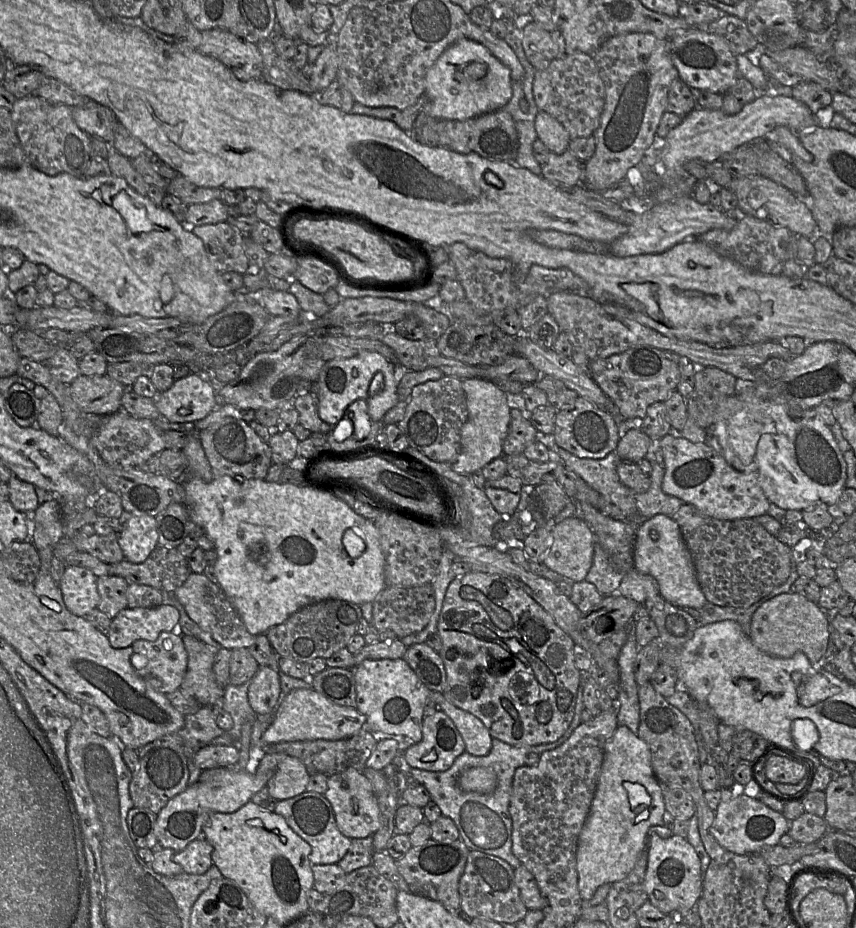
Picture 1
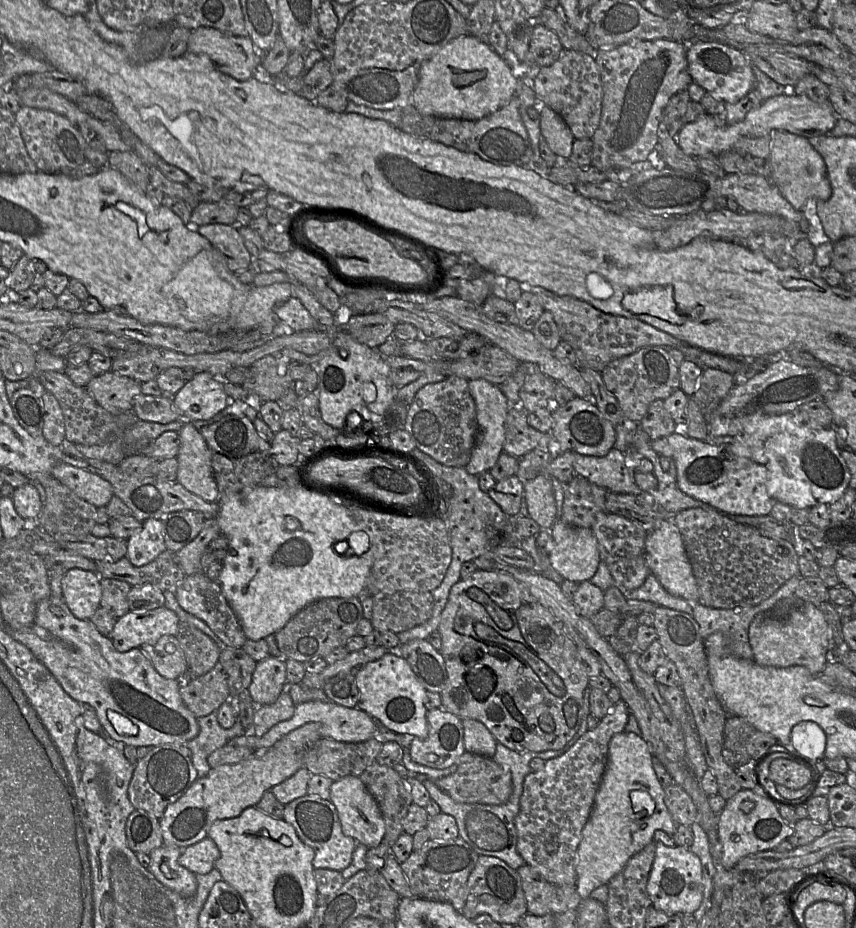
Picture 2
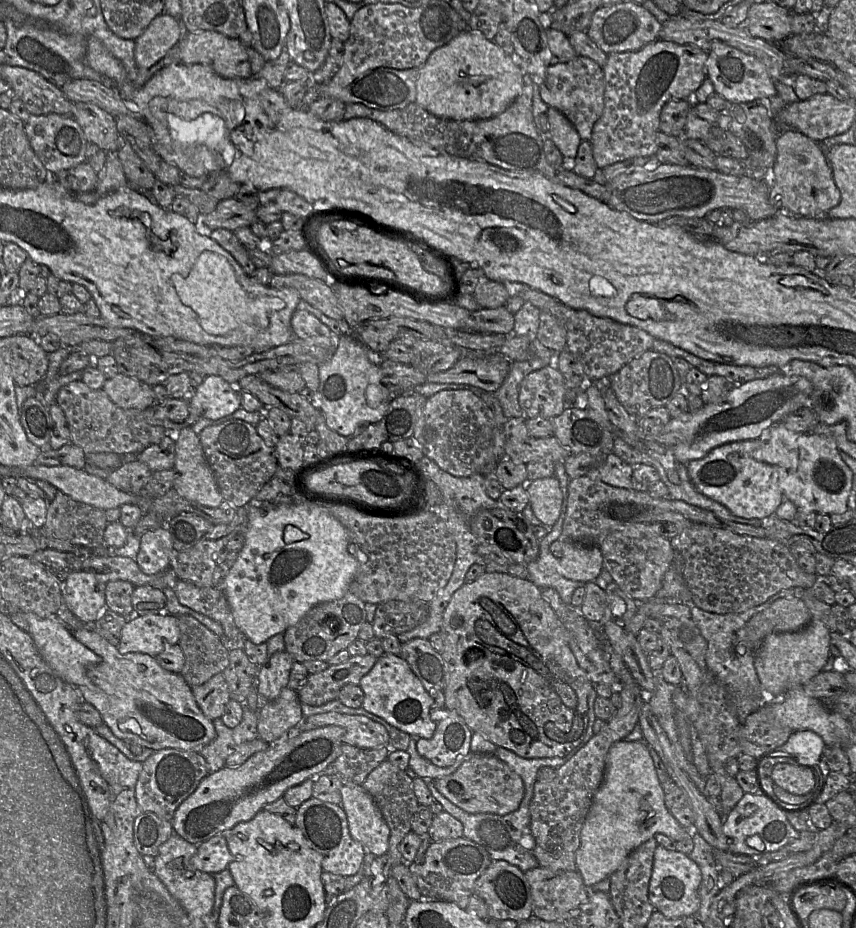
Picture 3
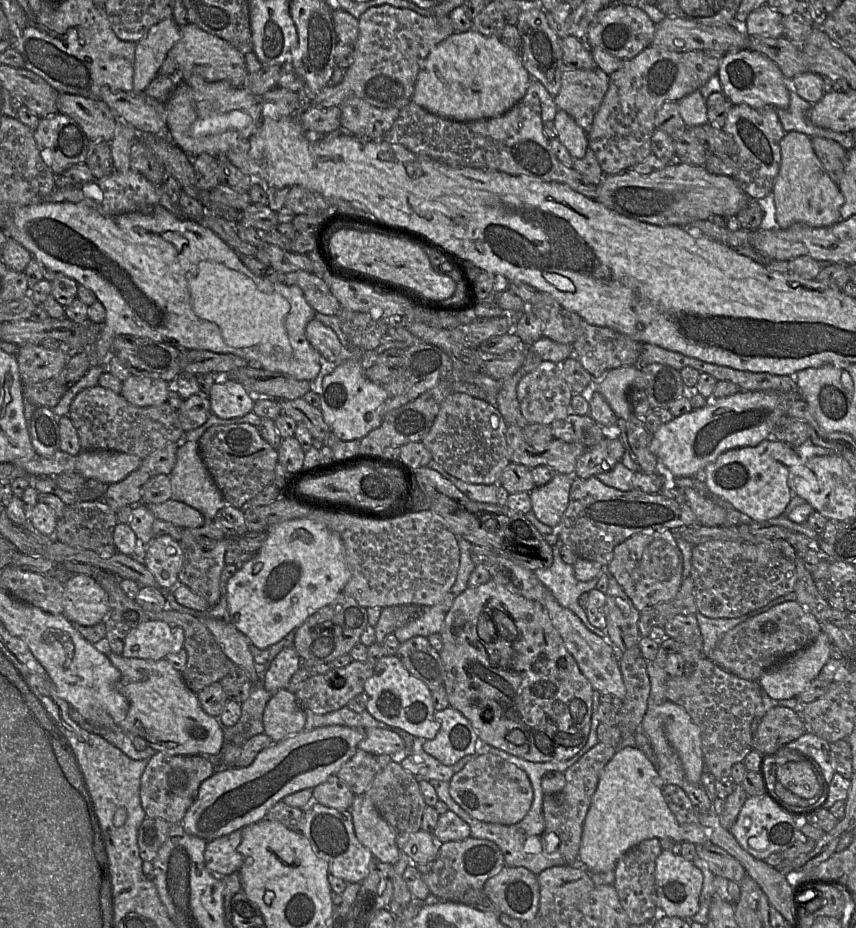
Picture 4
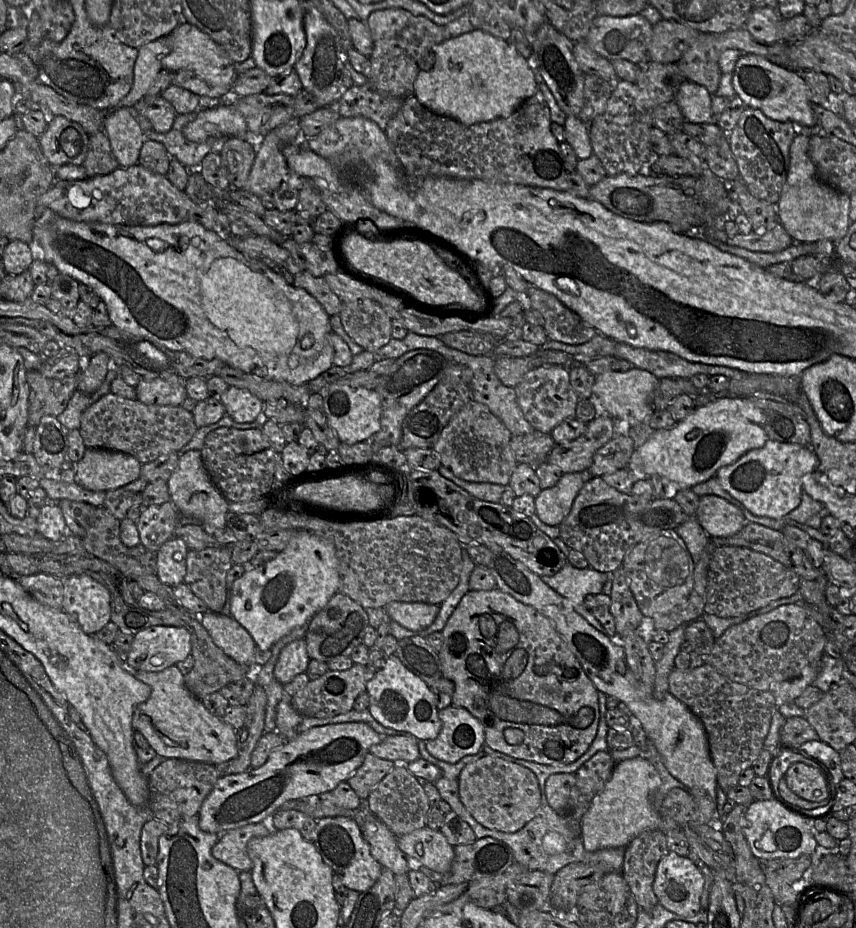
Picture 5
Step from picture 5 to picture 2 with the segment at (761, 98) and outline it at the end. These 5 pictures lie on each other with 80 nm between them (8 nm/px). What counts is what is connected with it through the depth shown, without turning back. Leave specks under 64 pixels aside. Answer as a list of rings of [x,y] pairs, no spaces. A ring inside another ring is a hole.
[[[696,39],[687,43],[686,57],[692,81],[725,103],[738,102],[754,88],[753,64],[742,51],[709,39]]]

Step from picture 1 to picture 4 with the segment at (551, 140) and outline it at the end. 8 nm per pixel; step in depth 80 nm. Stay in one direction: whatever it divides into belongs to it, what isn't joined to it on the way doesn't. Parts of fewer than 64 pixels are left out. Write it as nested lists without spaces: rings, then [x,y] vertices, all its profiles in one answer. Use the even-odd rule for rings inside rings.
[[[558,109],[553,122],[556,138],[568,149],[571,156],[575,159],[584,157],[589,147],[587,133],[561,109]]]

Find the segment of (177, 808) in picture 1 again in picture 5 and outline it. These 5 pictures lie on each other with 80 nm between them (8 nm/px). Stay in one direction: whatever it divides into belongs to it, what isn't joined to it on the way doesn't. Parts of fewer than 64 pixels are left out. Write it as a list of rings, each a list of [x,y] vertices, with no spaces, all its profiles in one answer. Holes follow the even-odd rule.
[[[362,722],[318,726],[297,733],[280,748],[274,750],[261,767],[249,769],[241,774],[220,777],[201,805],[197,815],[198,826],[204,832],[222,834],[249,824],[270,821],[272,815],[284,802],[313,799],[334,789],[340,782],[346,781],[362,765],[370,748],[380,743],[383,736],[386,735],[377,733],[368,724]]]

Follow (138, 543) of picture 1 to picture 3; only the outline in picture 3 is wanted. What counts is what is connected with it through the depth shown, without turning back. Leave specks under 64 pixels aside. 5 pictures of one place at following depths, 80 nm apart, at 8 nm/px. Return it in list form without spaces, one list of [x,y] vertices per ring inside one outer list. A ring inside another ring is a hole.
[[[164,527],[148,531],[139,537],[140,548],[135,561],[145,574],[157,574],[173,568],[176,554],[170,533]]]

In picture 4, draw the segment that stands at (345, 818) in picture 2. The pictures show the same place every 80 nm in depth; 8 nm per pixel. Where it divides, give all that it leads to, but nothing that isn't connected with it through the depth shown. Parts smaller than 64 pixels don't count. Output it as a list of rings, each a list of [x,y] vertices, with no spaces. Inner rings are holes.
[[[355,795],[349,809],[357,839],[380,862],[394,865],[399,859],[395,832],[367,795]]]

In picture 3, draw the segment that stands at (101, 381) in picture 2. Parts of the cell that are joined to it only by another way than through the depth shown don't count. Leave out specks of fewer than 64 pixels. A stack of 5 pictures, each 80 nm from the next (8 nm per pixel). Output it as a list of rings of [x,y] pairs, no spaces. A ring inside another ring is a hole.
[[[122,374],[108,378],[102,390],[114,404],[124,409],[145,410],[157,402],[153,386]]]

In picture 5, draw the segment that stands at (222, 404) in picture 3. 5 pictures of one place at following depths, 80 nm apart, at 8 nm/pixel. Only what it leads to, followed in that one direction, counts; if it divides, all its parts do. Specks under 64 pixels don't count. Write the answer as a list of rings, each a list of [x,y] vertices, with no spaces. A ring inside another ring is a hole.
[[[229,386],[220,397],[226,415],[238,423],[255,421],[263,412],[264,402],[248,389]]]

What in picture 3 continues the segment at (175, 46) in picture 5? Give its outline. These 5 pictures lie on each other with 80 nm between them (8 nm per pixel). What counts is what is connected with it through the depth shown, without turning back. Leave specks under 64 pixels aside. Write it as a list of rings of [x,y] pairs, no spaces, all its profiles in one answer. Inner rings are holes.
[[[184,31],[179,42],[184,64],[204,64],[224,78],[248,80],[252,77],[249,48],[216,31]]]

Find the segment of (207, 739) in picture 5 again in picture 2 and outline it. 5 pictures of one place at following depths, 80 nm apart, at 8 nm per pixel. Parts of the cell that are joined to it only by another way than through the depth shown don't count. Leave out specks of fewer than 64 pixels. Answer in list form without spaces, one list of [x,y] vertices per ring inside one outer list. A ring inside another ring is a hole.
[[[50,595],[40,601],[36,608],[34,626],[11,633],[48,668],[70,697],[80,704],[89,704],[96,710],[103,731],[116,741],[135,747],[186,745],[197,736],[197,717],[185,706],[180,696],[182,681],[162,677],[139,648],[127,652],[117,651],[112,640],[103,636],[89,620],[76,618],[63,598]]]

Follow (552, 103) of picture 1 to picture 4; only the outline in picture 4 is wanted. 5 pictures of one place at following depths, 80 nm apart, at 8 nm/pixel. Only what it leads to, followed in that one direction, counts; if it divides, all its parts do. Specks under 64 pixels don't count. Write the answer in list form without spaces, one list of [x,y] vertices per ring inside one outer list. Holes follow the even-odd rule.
[[[598,67],[591,69],[565,69],[562,72],[561,87],[554,97],[558,109],[567,112],[575,122],[588,133],[609,87],[609,75]]]

